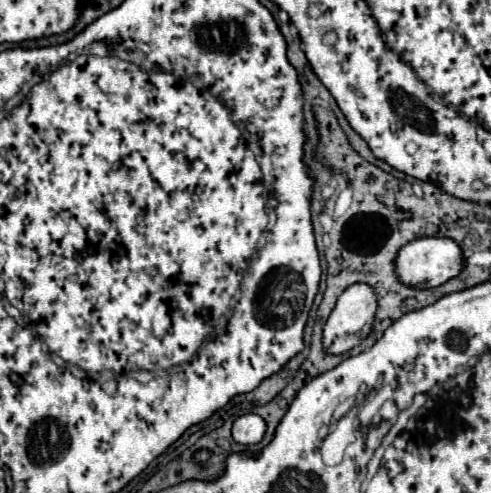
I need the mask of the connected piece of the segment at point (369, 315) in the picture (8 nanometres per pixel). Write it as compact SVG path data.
M364 283L350 285L338 297L336 307L334 307L334 311L330 313L330 317L324 325L324 335L322 335L324 351L330 353L330 355L340 355L340 353L346 353L346 351L354 349L356 345L360 345L372 329L374 315L376 315L376 295L374 295L374 291Z

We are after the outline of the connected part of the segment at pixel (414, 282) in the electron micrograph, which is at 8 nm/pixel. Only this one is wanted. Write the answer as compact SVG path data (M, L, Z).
M420 237L420 239L414 239L414 241L406 243L404 247L400 247L400 251L394 259L394 273L400 279L400 283L404 283L408 287L432 289L432 287L438 287L438 285L446 283L448 279L456 277L462 271L462 265L464 265L464 257L462 257L462 249L456 241L446 239L446 237Z

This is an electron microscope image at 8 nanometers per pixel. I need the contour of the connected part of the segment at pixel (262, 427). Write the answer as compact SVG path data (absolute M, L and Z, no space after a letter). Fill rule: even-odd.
M254 413L238 417L232 425L232 437L236 443L242 443L242 445L260 443L264 433L266 433L266 423L260 415L254 415Z

